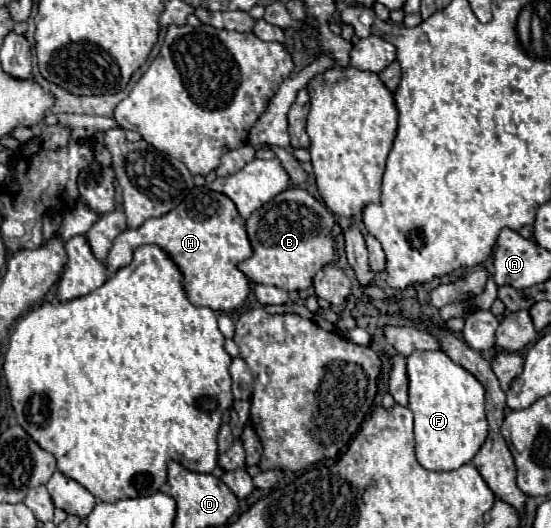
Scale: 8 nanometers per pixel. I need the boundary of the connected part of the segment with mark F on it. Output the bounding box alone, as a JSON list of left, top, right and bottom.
[408,350,488,470]

